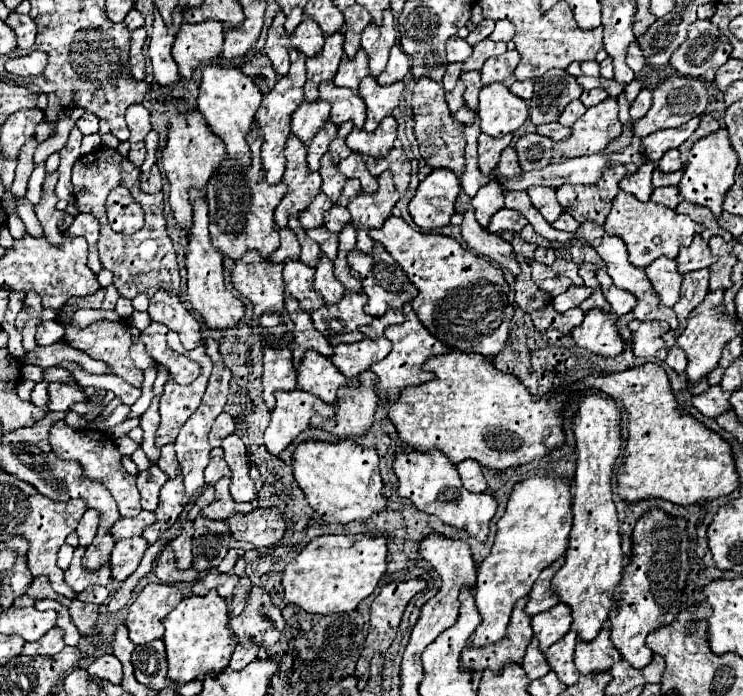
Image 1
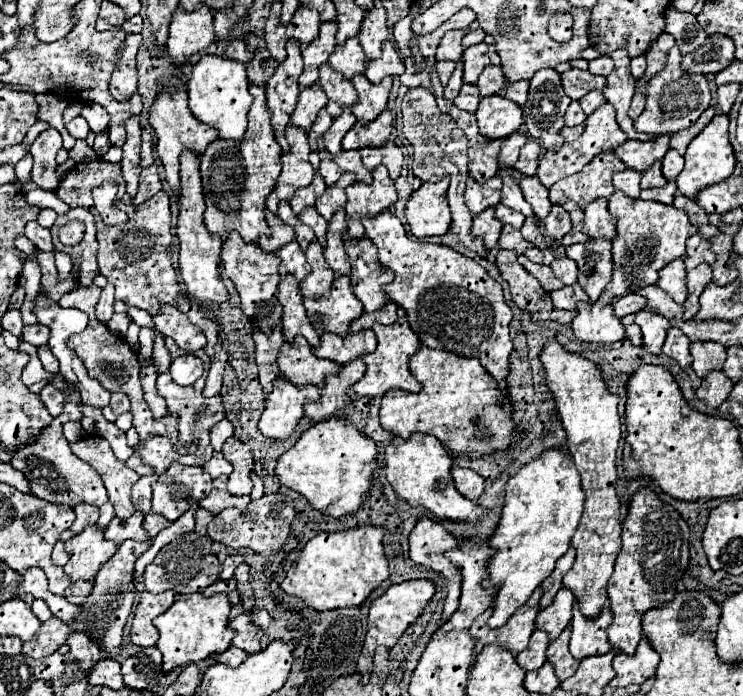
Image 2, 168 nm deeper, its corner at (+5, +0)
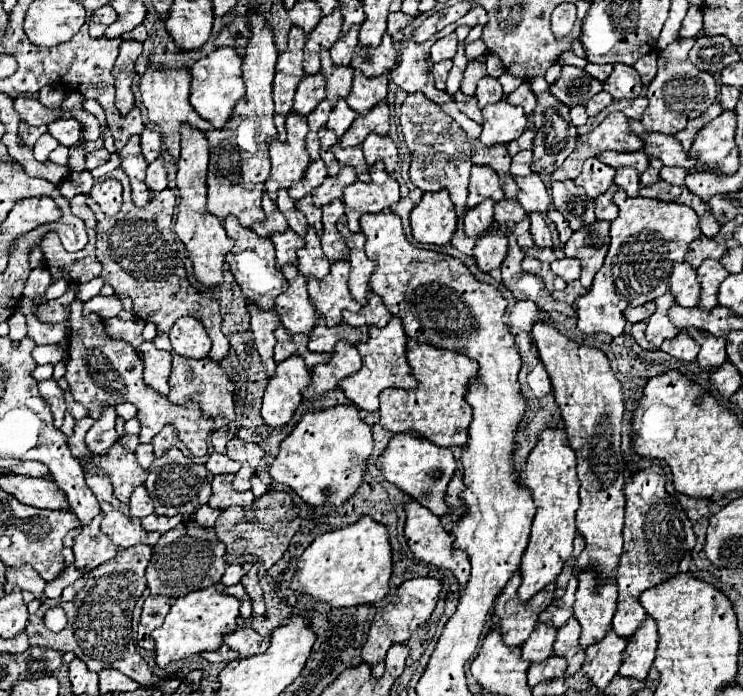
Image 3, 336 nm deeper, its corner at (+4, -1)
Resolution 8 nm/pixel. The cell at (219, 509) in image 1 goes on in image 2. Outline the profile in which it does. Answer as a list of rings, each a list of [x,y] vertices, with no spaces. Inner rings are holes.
[[[227,476],[215,478],[211,494],[207,498],[203,498],[199,502],[199,506],[205,508],[205,510],[209,510],[211,514],[219,514],[221,510],[231,508],[231,506],[239,508],[241,512],[245,512],[245,508],[247,508],[247,504],[249,504],[251,498],[249,496],[233,496],[233,494],[229,494],[227,488],[225,488],[225,484],[227,484]]]

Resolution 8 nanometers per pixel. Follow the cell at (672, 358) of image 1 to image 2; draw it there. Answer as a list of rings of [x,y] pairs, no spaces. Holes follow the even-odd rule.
[[[669,328],[665,344],[663,344],[663,354],[677,360],[681,368],[691,364],[691,354],[689,354],[689,344],[691,340],[679,330],[679,328]]]

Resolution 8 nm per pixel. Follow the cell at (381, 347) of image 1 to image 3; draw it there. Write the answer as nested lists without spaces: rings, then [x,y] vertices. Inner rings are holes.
[[[318,323],[312,333],[310,333],[310,343],[308,343],[308,349],[310,351],[326,351],[326,353],[332,353],[334,351],[334,345],[338,339],[348,339],[350,343],[358,343],[358,341],[366,341],[368,333],[366,331],[360,331],[360,333],[354,333],[354,331],[340,331],[340,327],[326,327],[322,323]]]

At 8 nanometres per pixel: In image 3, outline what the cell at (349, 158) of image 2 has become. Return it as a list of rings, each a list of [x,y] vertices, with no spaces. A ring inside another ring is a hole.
[[[334,145],[332,147],[332,153],[336,155],[336,159],[344,165],[352,165],[356,171],[358,171],[358,179],[368,183],[370,181],[370,173],[368,173],[368,165],[364,161],[364,155],[362,155],[362,149],[360,147],[340,147],[340,145]]]

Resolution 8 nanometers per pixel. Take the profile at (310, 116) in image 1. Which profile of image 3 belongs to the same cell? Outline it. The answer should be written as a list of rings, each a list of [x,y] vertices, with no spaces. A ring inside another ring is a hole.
[[[322,73],[304,75],[294,95],[294,111],[306,117],[324,97],[326,97],[326,79],[322,77]]]

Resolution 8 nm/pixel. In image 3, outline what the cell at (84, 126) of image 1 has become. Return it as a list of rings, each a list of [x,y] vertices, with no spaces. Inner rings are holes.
[[[62,119],[48,125],[48,133],[64,147],[72,147],[80,139],[80,123],[76,119]]]

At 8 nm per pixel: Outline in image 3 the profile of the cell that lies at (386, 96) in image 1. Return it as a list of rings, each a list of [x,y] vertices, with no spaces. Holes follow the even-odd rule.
[[[354,71],[352,91],[346,97],[346,103],[356,113],[368,113],[376,103],[386,99],[388,93],[388,73],[382,73],[378,77],[366,77],[358,71]]]

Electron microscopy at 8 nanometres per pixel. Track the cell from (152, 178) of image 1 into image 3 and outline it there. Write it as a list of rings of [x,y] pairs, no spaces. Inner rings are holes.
[[[156,159],[152,163],[148,163],[148,169],[146,169],[146,185],[158,193],[162,189],[168,187],[168,179],[166,179],[166,169],[164,169],[164,161],[162,159]]]

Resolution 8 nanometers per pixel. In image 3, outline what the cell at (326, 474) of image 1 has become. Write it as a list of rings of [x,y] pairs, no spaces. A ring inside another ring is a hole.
[[[356,405],[308,411],[280,443],[280,451],[270,465],[270,477],[276,483],[288,485],[310,505],[342,505],[360,487],[364,465],[370,455],[372,433],[360,419]]]

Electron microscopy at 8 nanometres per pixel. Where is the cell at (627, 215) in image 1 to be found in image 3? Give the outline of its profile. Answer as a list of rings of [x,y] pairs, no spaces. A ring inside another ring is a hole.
[[[622,189],[616,191],[614,203],[620,213],[610,227],[610,249],[604,265],[594,275],[590,291],[576,301],[578,329],[582,333],[624,333],[624,309],[640,307],[654,301],[658,295],[670,289],[670,273],[676,261],[684,261],[688,245],[700,235],[698,215],[688,205],[666,203],[658,199],[628,197]]]

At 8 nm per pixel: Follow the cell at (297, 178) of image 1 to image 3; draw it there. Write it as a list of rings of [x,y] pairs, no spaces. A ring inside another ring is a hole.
[[[290,111],[286,117],[286,141],[270,141],[270,159],[272,171],[266,181],[266,191],[274,199],[278,189],[290,187],[292,183],[304,177],[310,157],[304,147],[304,137],[308,133],[306,119],[296,111]]]

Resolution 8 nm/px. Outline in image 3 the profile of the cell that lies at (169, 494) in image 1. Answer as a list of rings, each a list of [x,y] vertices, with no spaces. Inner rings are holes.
[[[170,447],[162,457],[154,459],[154,463],[148,469],[148,479],[144,485],[148,489],[148,495],[154,501],[156,513],[172,517],[172,515],[194,513],[202,505],[206,505],[212,495],[212,489],[210,489],[212,477],[214,475],[210,475],[204,465],[194,463],[194,459],[184,457],[178,447]]]

